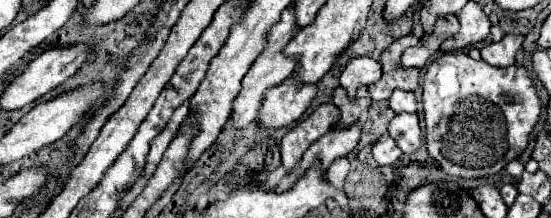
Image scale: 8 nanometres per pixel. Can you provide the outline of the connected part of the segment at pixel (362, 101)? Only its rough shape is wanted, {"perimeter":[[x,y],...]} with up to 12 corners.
{"perimeter":[[339,86],[333,90],[333,104],[341,110],[339,126],[355,124],[369,110],[371,96],[363,88],[349,100]]}

